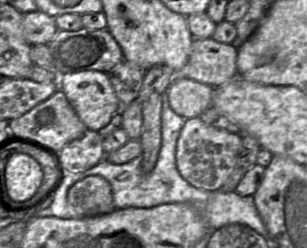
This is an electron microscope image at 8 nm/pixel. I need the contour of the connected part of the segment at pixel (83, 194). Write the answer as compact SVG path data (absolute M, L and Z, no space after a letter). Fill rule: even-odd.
M98 175L73 184L67 193L67 204L78 217L97 216L114 211L109 182Z

